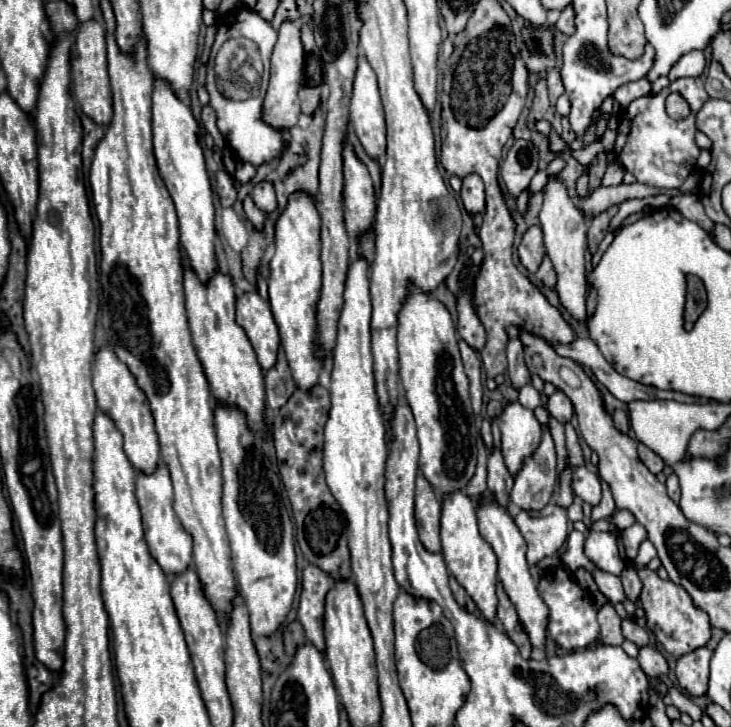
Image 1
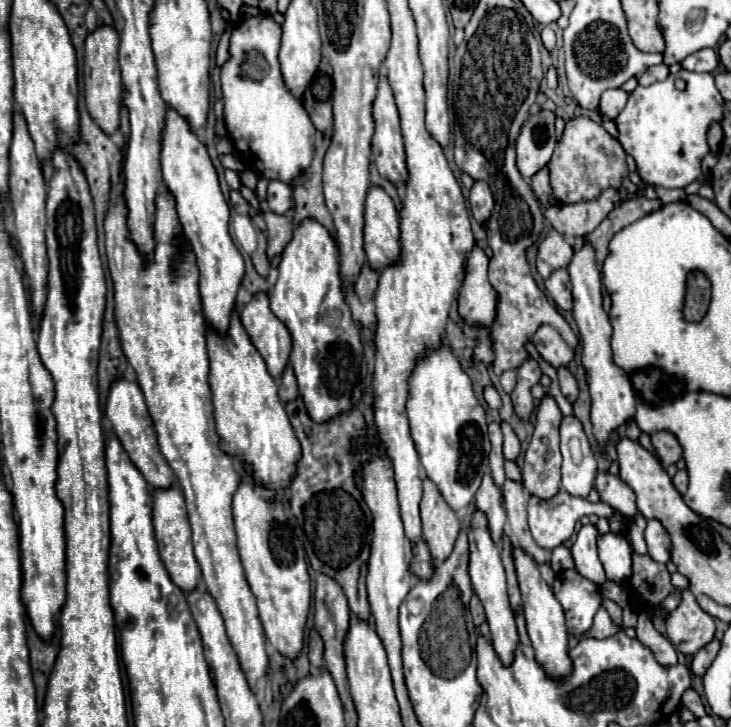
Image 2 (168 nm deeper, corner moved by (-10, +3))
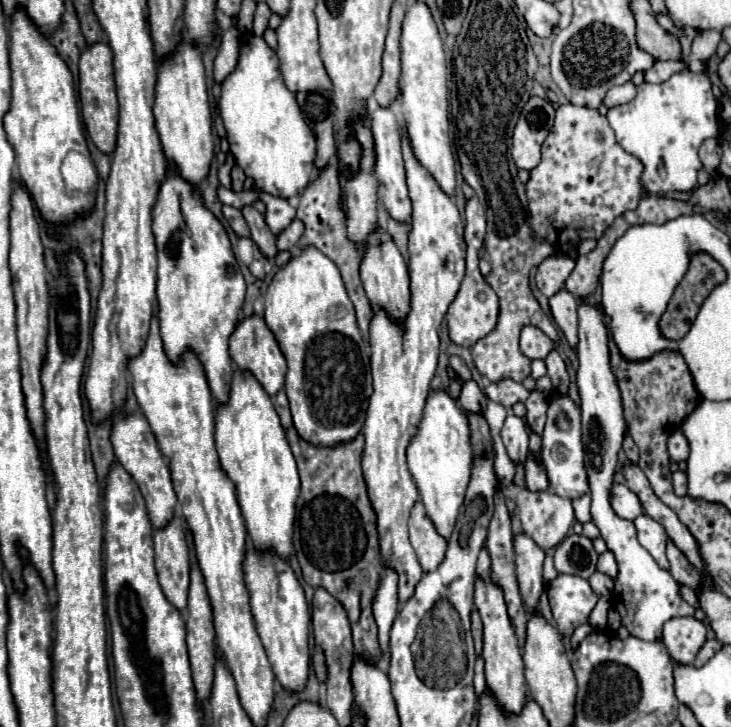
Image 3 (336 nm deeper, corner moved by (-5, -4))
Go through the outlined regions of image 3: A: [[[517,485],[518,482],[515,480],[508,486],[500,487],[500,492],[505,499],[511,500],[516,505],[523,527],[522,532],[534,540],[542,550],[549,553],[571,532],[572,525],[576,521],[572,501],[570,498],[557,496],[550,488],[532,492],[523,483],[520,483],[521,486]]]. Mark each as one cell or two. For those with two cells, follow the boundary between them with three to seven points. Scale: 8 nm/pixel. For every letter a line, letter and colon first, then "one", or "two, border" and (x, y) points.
A: one

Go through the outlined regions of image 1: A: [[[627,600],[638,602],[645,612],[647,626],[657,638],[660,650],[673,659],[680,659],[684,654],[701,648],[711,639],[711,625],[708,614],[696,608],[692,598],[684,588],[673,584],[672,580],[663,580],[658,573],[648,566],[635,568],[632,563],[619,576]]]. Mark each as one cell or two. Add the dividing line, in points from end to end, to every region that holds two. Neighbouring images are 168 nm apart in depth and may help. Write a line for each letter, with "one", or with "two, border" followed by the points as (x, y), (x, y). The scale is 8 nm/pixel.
A: two, border (636, 568), (635, 572), (641, 584), (638, 601)

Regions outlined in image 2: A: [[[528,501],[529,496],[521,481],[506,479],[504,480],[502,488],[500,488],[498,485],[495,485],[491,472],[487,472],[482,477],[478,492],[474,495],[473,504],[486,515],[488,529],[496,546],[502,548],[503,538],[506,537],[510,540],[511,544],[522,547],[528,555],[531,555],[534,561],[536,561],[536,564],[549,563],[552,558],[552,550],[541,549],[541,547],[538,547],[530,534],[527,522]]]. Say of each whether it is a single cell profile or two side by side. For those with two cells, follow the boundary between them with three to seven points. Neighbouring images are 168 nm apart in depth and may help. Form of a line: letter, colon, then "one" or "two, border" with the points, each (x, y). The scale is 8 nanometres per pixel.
A: two, border (501, 488), (502, 506), (506, 516), (503, 532), (506, 536)

